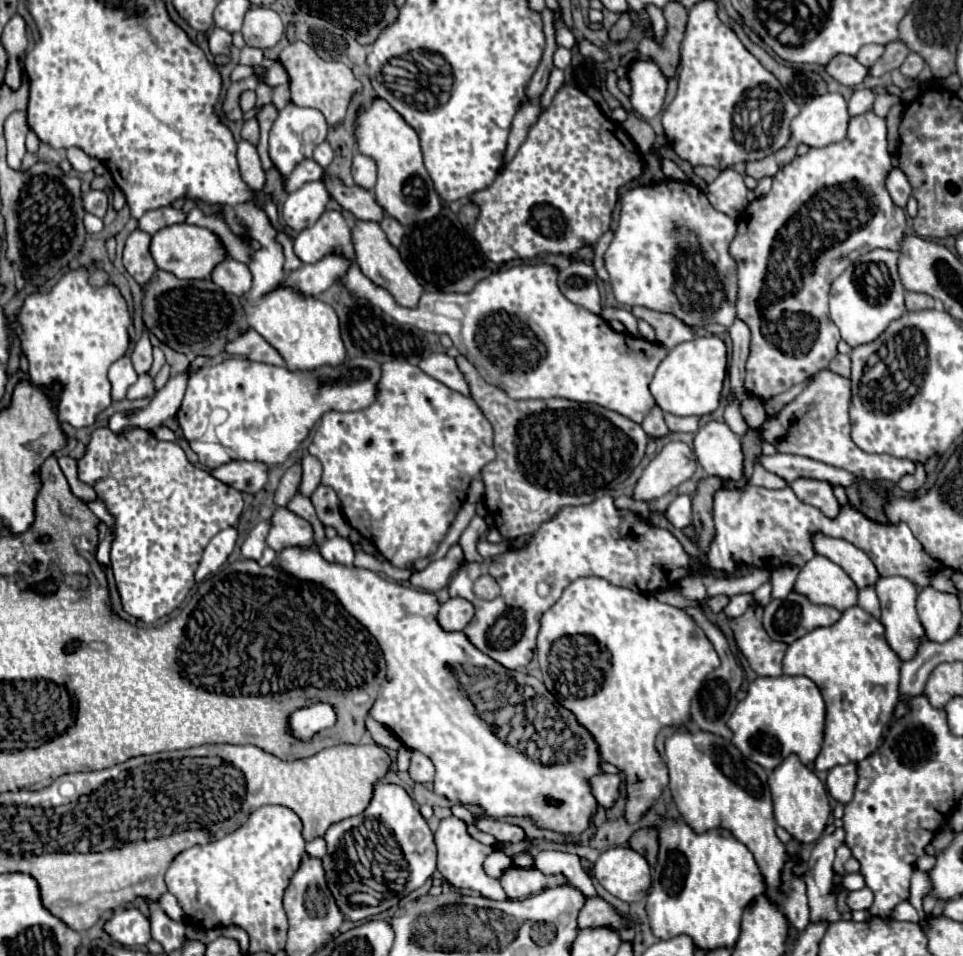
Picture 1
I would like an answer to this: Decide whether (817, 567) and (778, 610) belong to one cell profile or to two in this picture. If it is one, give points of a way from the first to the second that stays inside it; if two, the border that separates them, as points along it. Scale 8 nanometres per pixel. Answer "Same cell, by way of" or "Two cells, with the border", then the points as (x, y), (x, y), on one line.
Two cells, with the border (792, 592), (804, 595), (815, 605), (830, 605), (842, 612)

